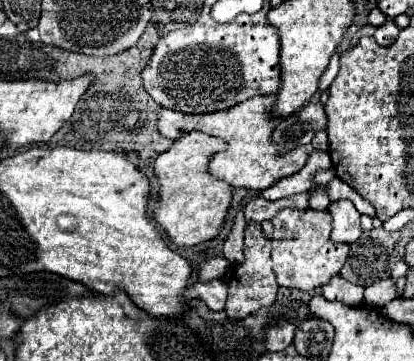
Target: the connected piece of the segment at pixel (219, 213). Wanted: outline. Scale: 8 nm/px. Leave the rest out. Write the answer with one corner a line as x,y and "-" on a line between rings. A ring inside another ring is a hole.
191,131
173,141
173,145
167,151
159,153
155,159
153,173
159,181
159,199
153,207
151,217
177,247
193,247
219,235
231,203
233,187
209,177
207,163
209,157
221,149
225,149
221,139

